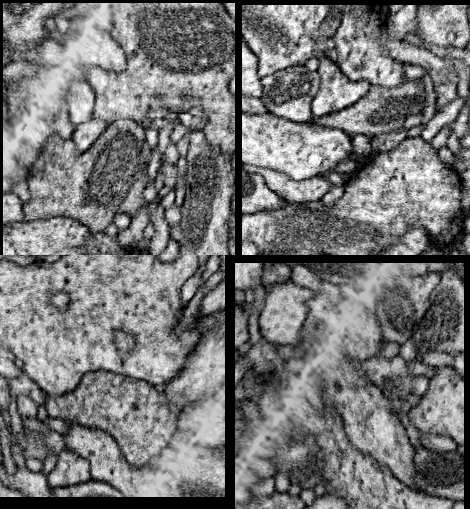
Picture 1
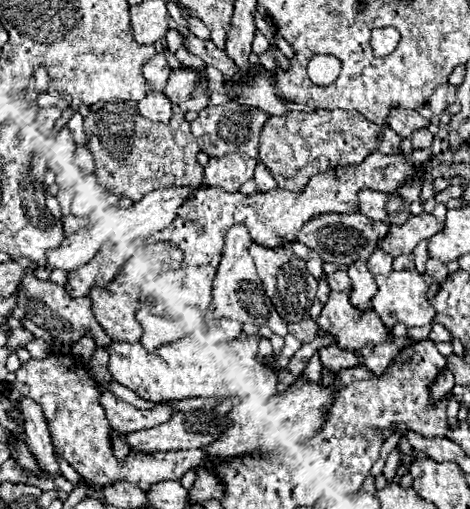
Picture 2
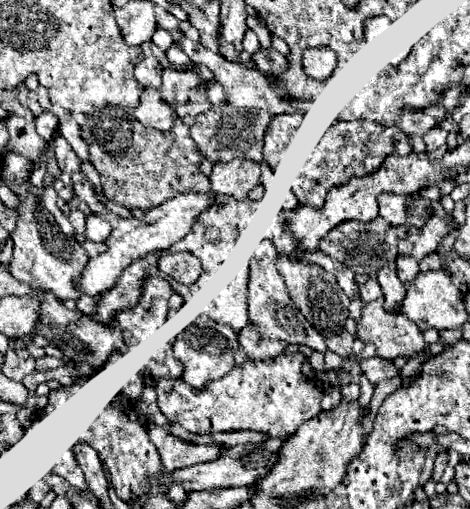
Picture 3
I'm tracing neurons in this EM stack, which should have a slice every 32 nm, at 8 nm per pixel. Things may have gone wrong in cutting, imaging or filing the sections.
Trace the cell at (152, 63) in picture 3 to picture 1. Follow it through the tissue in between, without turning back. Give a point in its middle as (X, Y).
(82, 103)

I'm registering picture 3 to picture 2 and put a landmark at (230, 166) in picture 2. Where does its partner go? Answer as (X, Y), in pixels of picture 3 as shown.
(237, 172)

